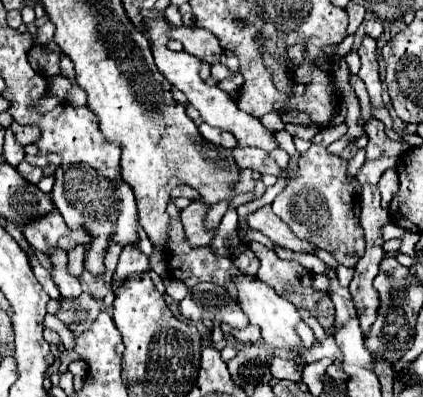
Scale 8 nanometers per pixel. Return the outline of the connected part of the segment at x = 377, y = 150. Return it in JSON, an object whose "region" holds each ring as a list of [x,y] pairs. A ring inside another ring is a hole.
{"region":[[[375,117],[365,125],[367,135],[369,135],[369,143],[367,143],[367,159],[379,159],[385,156],[400,156],[403,149],[399,141],[391,141],[385,135],[385,125],[381,121],[377,121]]]}

